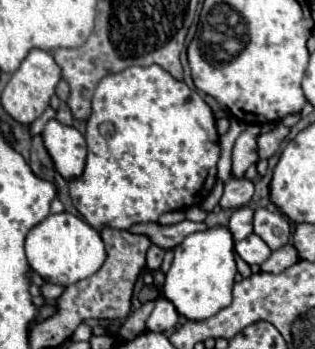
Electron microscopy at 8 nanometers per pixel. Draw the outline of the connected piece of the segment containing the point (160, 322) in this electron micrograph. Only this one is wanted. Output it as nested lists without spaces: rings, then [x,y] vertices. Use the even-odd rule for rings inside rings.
[[[165,297],[159,299],[155,303],[155,309],[151,313],[151,317],[147,319],[147,331],[157,331],[157,333],[165,333],[171,331],[175,325],[179,323],[179,313],[173,307],[171,301],[167,301]]]

